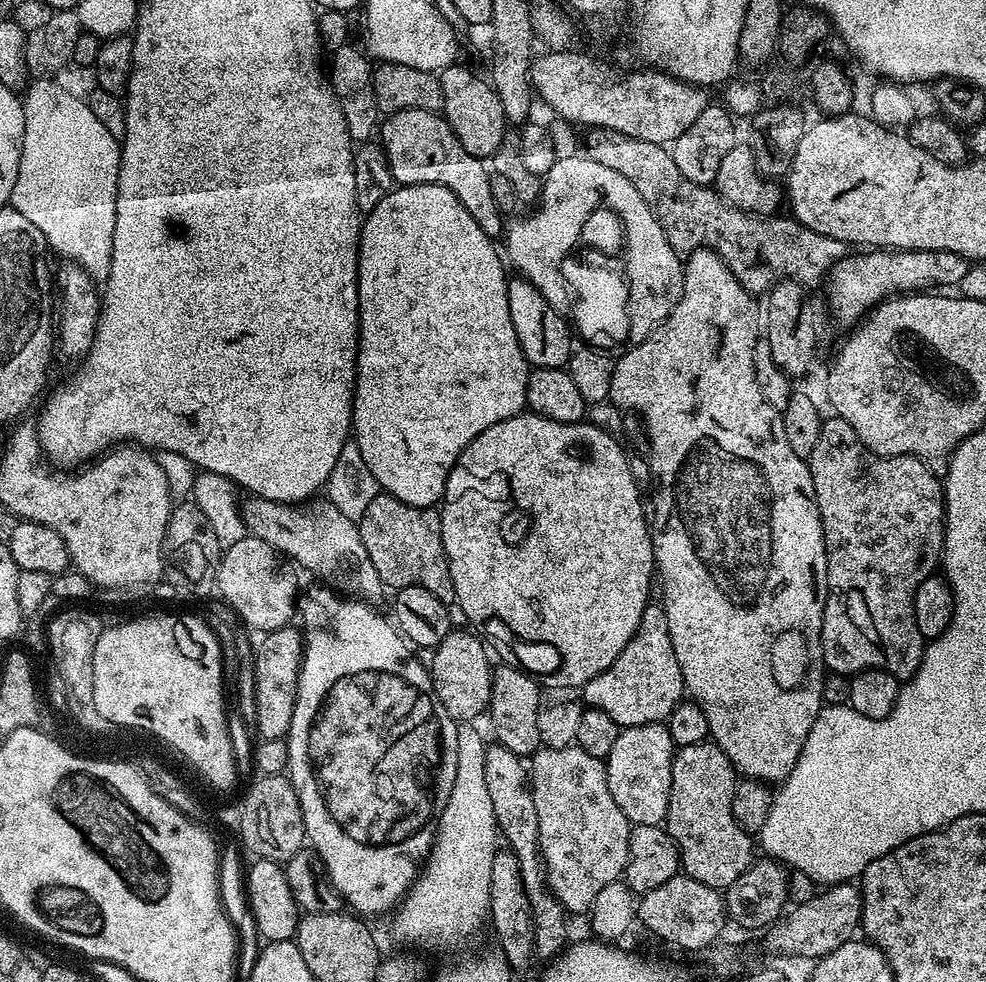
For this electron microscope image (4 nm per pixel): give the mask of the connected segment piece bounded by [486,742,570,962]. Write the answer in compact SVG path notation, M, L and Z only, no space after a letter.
M498 742L489 743L486 747L486 790L490 793L490 802L494 805L494 818L499 835L506 843L507 851L512 852L518 858L522 870L522 886L526 890L526 898L530 898L530 910L532 921L536 927L536 951L535 955L544 959L544 962L551 961L563 953L569 943L568 920L569 917L564 907L558 902L558 898L550 890L548 875L544 873L544 860L540 856L540 835L538 834L538 810L534 810L534 798L532 797L532 785L530 783L530 768L518 754L506 750Z

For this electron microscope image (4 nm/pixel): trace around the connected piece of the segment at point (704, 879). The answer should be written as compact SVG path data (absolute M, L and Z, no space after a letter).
M714 742L682 746L676 748L672 758L672 777L670 778L670 806L666 830L672 835L676 849L680 851L680 866L683 875L694 878L711 888L727 890L744 871L754 863L752 856L753 837L738 822L732 813L734 790L738 783L738 773L730 758Z

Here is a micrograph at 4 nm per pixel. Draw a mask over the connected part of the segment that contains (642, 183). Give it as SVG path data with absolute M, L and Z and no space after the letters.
M593 128L587 136L586 154L589 158L594 162L602 162L602 166L610 166L610 170L618 170L622 178L633 184L634 190L642 194L642 198L656 215L656 221L668 235L670 246L677 254L695 252L697 248L711 248L722 258L722 262L726 262L734 278L738 278L738 282L747 292L767 293L769 288L783 279L794 280L801 286L816 284L819 280L821 283L831 272L836 261L846 256L846 246L842 241L804 228L795 218L789 218L787 215L784 217L784 214L757 216L755 212L743 212L741 208L725 202L716 193L715 187L690 182L690 178L686 178L686 174L682 174L682 170L674 166L672 153L663 144L642 142L642 138L630 138L630 134L618 134L618 130L605 128Z

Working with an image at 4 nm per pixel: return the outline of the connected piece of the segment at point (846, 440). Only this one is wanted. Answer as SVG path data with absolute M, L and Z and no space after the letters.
M835 414L829 415L820 425L820 437L818 438L818 446L814 446L814 450L806 457L808 461L808 469L810 470L810 478L814 482L814 494L816 495L816 505L820 511L820 521L824 527L824 545L826 546L826 558L828 559L828 597L826 598L826 606L824 607L824 617L822 618L822 634L820 641L822 642L822 654L824 655L824 666L829 673L837 672L843 678L851 678L858 672L865 672L871 668L881 668L890 674L894 674L896 679L901 682L907 682L912 679L913 674L918 670L918 666L924 657L924 649L926 641L923 634L918 630L918 622L914 618L914 594L918 590L918 586L927 576L933 575L937 571L938 565L942 560L942 549L944 546L944 490L942 487L941 477L938 477L928 469L924 463L913 456L879 456L870 451L862 441L858 438L858 434L854 434L854 430L850 430L850 422L846 422L842 417Z

